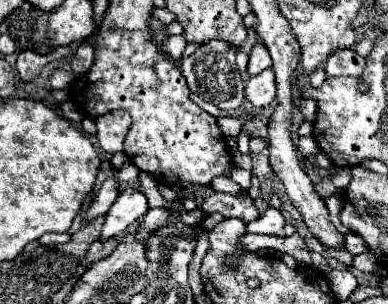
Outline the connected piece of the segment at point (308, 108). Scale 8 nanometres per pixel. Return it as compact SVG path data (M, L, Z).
M300 98L300 100L296 100L296 106L300 108L304 120L308 120L308 122L316 120L316 102L314 100L302 100Z

